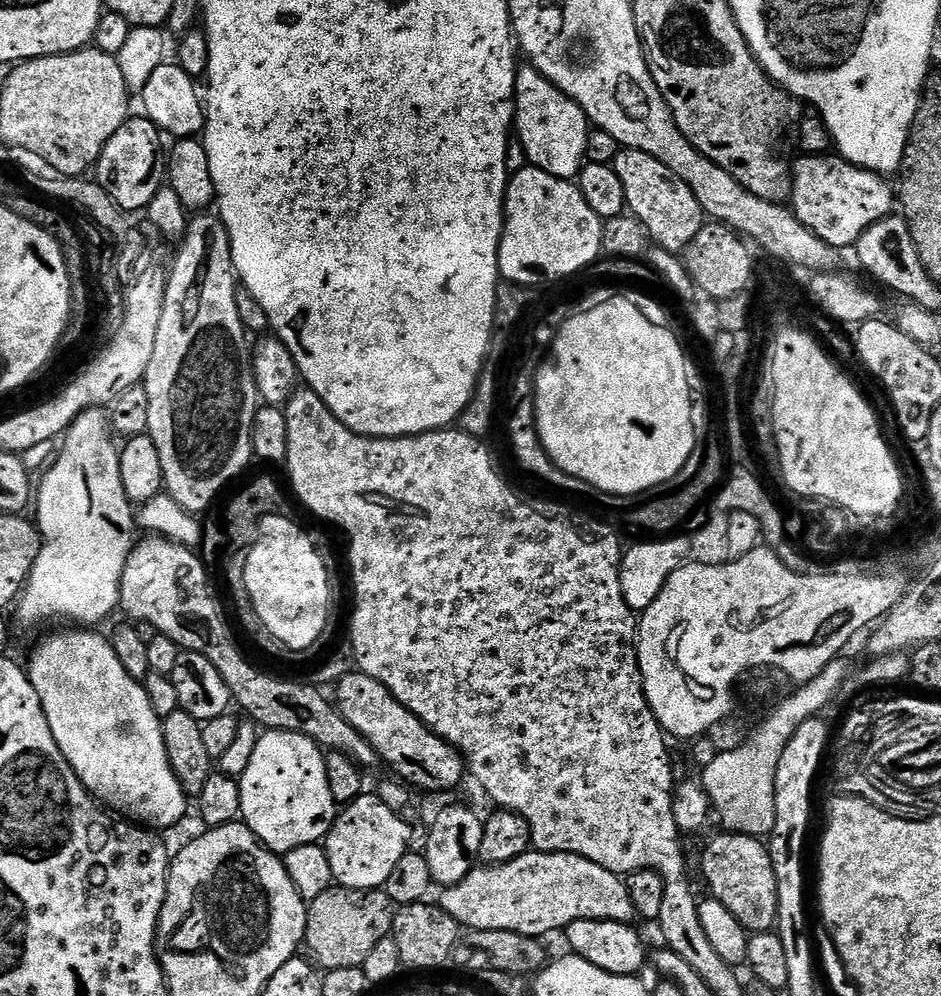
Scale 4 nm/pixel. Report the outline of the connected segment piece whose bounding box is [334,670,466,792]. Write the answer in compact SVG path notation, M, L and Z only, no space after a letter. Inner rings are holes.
M355 670L342 677L334 690L336 690L334 703L342 718L346 718L346 722L354 726L354 730L358 730L358 734L362 734L362 738L366 738L370 746L374 746L381 761L385 765L388 763L397 772L393 773L403 783L416 790L422 788L426 792L448 792L451 788L458 787L463 782L464 776L466 780L466 765L460 751L452 744L446 743L438 734L431 732L413 712L406 710L406 706L402 706L402 702L398 702L398 698L394 698L394 694L386 690L386 686L382 686L382 682L370 678L362 671Z

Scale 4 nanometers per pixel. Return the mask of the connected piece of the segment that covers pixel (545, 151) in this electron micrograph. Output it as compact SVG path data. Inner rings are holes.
M524 66L516 74L516 119L514 121L515 139L520 139L524 152L528 155L527 163L533 168L546 170L546 174L554 174L563 180L575 181L580 169L586 161L586 138L590 131L588 115L576 105L558 86L554 86L539 70Z

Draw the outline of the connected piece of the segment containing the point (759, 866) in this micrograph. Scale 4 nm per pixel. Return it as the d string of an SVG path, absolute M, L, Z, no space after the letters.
M737 832L719 834L704 848L704 857L700 860L700 868L704 871L704 880L708 883L711 899L722 902L748 933L772 932L776 927L778 914L778 882L774 882L774 862L770 862L767 843L755 836L743 836Z

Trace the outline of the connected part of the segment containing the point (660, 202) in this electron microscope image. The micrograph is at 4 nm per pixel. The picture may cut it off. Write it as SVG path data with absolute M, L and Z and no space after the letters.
M621 148L611 166L626 190L627 211L642 222L651 243L670 253L683 253L690 242L698 238L698 230L702 230L706 223L702 206L698 198L694 198L694 190L690 190L690 186L686 186L686 182L682 182L674 170L662 166L658 158L642 150Z

